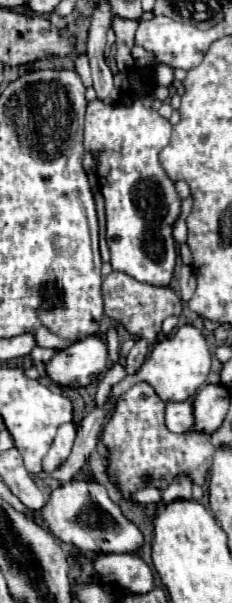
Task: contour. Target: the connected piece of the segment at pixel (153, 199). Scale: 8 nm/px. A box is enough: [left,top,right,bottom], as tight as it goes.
[83,67,181,285]

